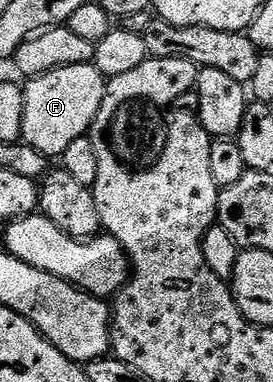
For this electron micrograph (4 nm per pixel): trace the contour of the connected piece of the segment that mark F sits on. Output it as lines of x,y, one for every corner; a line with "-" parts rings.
92,62
86,65
66,65
62,69
54,69
27,80
23,84
23,142
47,157
63,156
68,146
91,132
92,122
98,117
98,109
102,109
105,86
103,73

